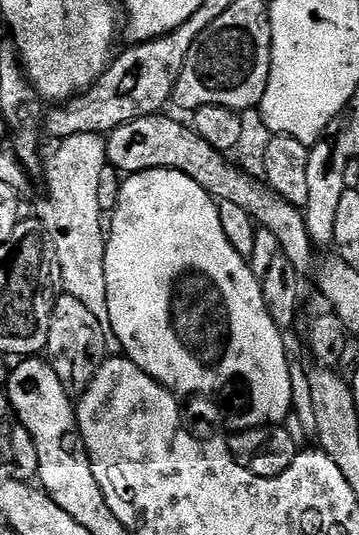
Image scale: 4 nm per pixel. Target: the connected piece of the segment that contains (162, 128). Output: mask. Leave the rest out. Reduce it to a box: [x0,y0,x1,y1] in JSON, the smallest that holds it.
[107,115,314,271]

